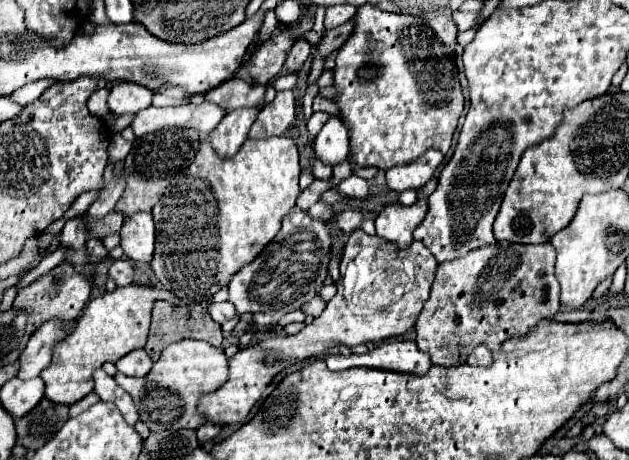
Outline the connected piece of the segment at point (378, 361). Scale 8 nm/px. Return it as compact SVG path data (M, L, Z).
M392 341L380 343L376 349L364 355L330 355L326 357L328 369L340 371L350 367L368 367L368 369L384 369L384 371L398 371L398 373L412 373L424 375L430 369L428 355L416 347L414 341Z

